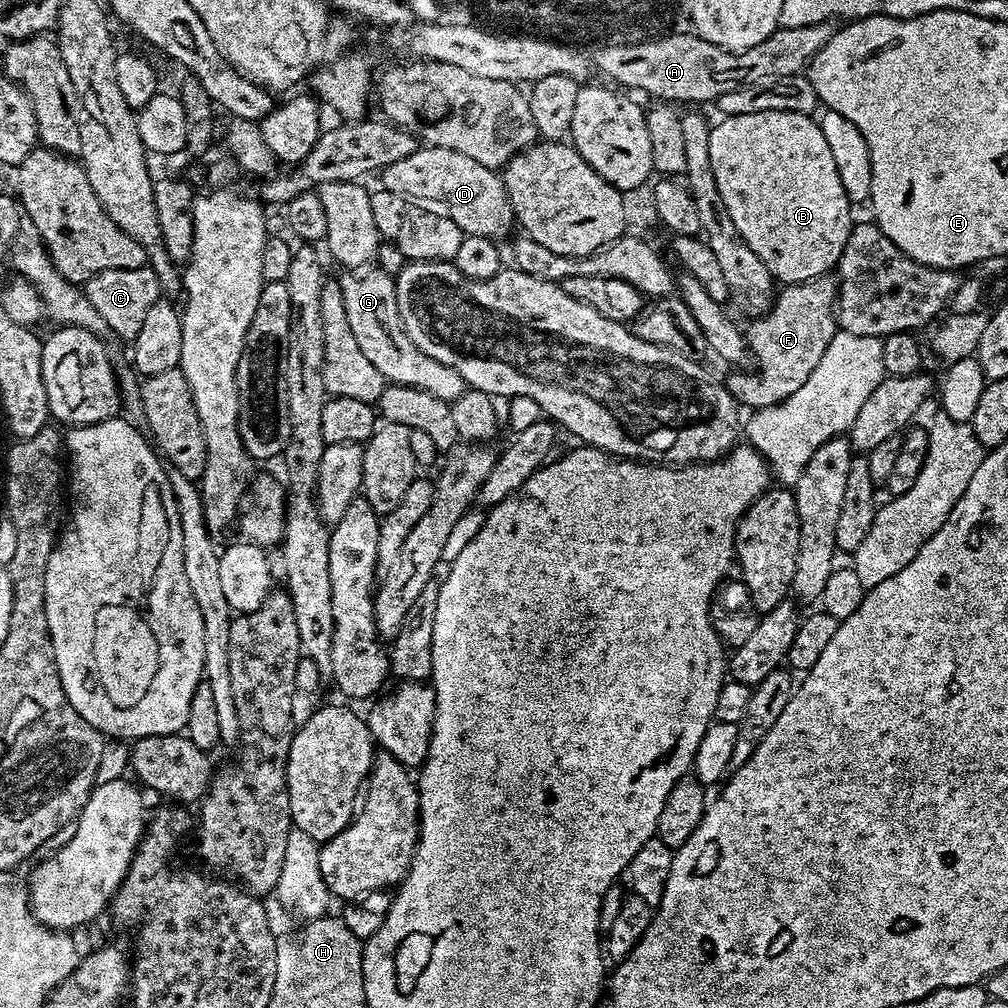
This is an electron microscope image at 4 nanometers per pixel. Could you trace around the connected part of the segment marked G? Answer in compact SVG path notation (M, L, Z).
M379 270L367 272L344 274L344 277L339 277L338 280L342 298L346 302L346 322L350 322L350 330L354 330L358 346L362 346L362 354L366 354L370 362L374 362L374 367L384 375L388 384L426 390L426 394L434 394L434 398L442 398L449 402L457 400L466 391L464 379L460 377L458 370L442 366L442 362L418 350L418 346L410 342L406 330L400 325L395 279Z

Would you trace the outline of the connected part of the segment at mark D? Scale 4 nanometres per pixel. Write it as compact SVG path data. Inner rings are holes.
M417 147L410 158L383 169L383 176L383 191L399 192L414 206L422 206L422 210L450 217L469 236L485 236L500 242L514 228L512 204L503 179L493 169L478 166L478 162L454 150Z

